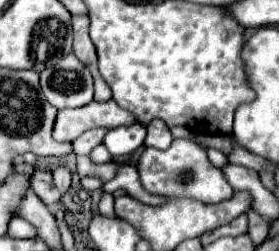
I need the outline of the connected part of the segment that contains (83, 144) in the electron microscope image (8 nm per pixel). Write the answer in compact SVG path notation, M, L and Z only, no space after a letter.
M96 129L96 131L86 131L84 135L80 135L72 145L74 145L74 151L78 155L88 155L96 145L102 143L104 135L108 133L108 129Z

